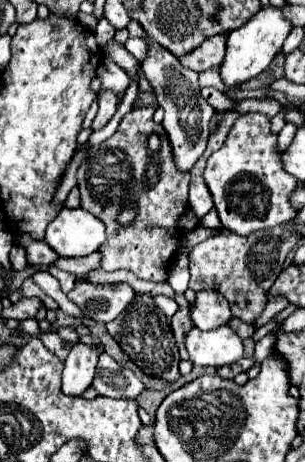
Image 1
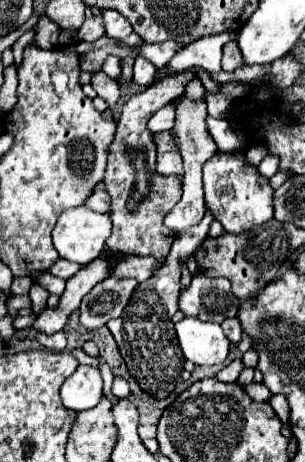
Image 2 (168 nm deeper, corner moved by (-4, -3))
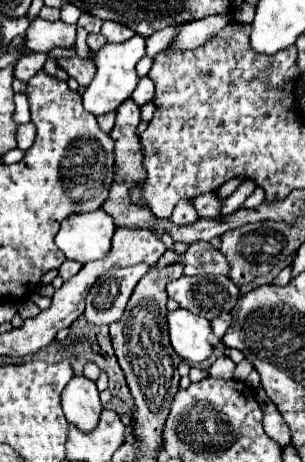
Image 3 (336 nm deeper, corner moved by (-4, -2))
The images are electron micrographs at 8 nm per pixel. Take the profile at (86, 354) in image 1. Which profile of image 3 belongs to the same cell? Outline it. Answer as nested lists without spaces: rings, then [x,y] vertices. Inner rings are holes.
[[[74,377],[62,391],[62,407],[68,423],[76,425],[82,433],[92,433],[102,413],[96,383],[86,377]]]

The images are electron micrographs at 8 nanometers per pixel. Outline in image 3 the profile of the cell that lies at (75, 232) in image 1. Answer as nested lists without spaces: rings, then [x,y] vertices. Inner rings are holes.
[[[98,209],[92,213],[78,213],[62,221],[56,245],[66,259],[88,263],[108,255],[114,231],[114,219],[106,211]]]

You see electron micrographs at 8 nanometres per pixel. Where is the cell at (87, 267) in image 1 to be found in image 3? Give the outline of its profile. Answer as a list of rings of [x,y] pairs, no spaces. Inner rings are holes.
[[[198,241],[188,247],[184,255],[176,255],[172,251],[166,251],[156,267],[166,267],[170,263],[182,261],[186,275],[198,275],[198,273],[216,273],[216,275],[228,275],[228,261],[226,257],[216,251],[208,241]]]

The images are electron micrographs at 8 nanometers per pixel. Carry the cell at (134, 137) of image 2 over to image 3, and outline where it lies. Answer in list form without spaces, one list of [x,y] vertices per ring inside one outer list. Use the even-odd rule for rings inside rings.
[[[126,99],[126,103],[122,103],[122,107],[116,109],[116,125],[110,133],[110,137],[116,143],[114,149],[116,165],[126,179],[126,187],[134,187],[134,183],[146,179],[142,171],[142,153],[136,135],[138,123],[140,123],[140,107],[132,99]]]

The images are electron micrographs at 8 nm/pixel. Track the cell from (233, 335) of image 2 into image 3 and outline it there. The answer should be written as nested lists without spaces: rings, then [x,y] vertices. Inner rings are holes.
[[[220,313],[210,325],[212,325],[212,335],[216,337],[216,339],[222,339],[222,335],[226,333],[226,329],[230,327],[230,323],[232,323],[232,317],[230,317],[230,313]]]

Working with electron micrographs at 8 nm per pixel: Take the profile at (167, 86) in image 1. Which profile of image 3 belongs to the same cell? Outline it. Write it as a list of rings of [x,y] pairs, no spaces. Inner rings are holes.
[[[182,199],[182,203],[178,203],[178,207],[174,209],[170,221],[176,223],[176,225],[190,225],[190,223],[196,223],[196,221],[198,221],[198,213],[194,211],[192,201]]]

